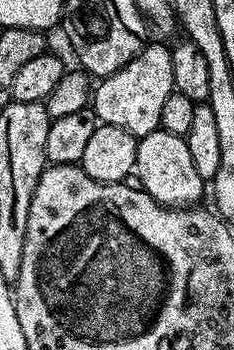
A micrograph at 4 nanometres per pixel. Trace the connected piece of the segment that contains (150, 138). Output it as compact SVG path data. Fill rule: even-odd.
M162 129L138 136L133 175L134 178L139 178L138 186L163 207L189 207L198 204L205 187L205 180L193 165L193 153L189 153L186 138Z

